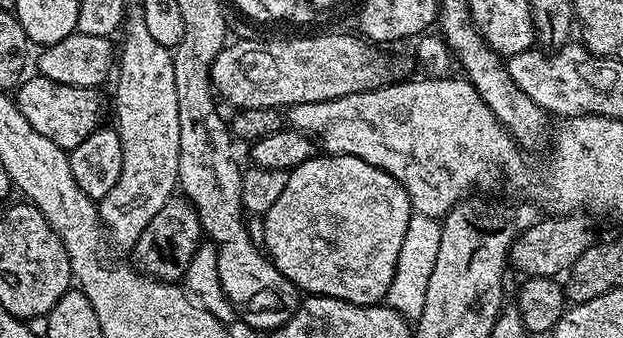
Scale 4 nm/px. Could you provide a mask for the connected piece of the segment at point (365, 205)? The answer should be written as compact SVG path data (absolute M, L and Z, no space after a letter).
M319 153L291 168L281 197L262 216L261 243L275 267L300 292L370 307L386 300L412 214L405 189L389 173L361 161L361 157Z

